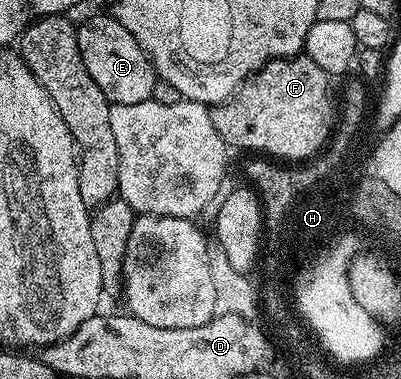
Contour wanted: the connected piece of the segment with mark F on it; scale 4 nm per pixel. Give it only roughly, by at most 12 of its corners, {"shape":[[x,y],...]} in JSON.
{"shape":[[275,58],[211,107],[233,151],[311,153],[330,75]]}

